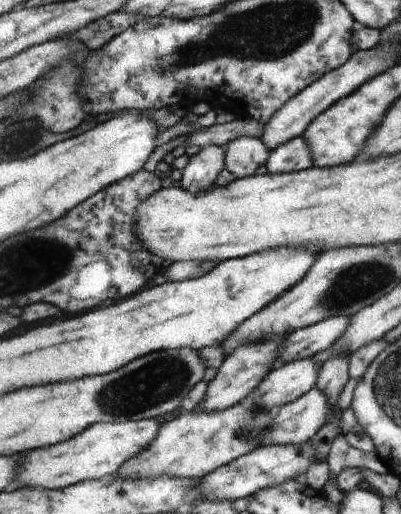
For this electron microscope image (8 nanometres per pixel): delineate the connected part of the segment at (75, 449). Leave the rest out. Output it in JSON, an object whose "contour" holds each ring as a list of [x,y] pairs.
{"contour":[[[156,419],[97,422],[55,446],[28,451],[21,455],[16,486],[58,490],[79,482],[117,475],[125,461],[146,449],[155,439],[161,422]]]}

